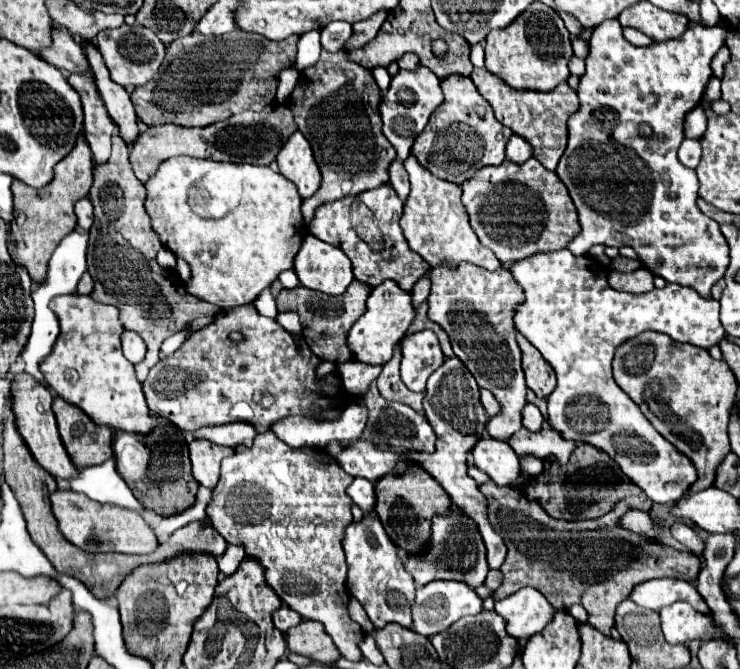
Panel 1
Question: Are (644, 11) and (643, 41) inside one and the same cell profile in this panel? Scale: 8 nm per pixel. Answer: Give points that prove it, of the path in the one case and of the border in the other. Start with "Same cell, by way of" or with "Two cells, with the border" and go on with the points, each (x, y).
Two cells, with the border (623, 28), (631, 27), (640, 30), (642, 33), (648, 35), (648, 37), (651, 37), (653, 39), (653, 42)

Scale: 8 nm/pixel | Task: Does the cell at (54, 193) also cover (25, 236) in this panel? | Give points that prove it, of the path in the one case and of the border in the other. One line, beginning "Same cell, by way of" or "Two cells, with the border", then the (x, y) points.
Same cell, by way of (44, 217)

